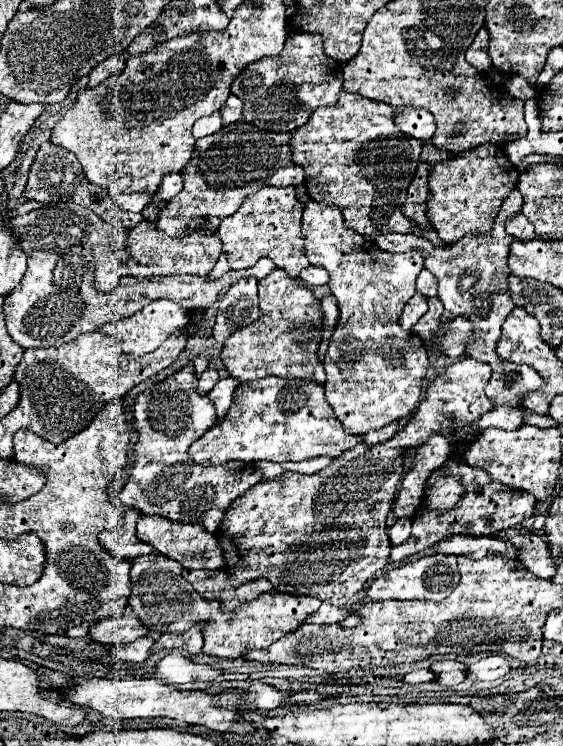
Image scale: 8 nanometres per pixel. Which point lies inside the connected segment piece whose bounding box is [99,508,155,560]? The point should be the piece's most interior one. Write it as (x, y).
(122, 542)

